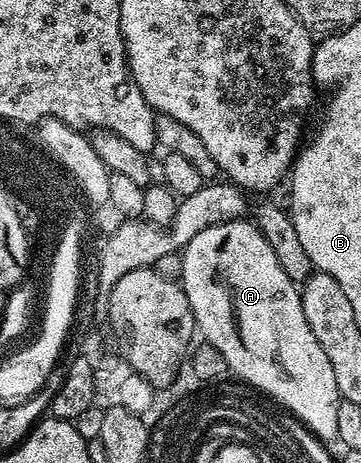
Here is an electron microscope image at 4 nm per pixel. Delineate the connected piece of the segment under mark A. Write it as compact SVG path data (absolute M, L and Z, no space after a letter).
M231 219L228 223L217 223L208 229L204 229L200 233L196 233L194 237L188 240L186 246L180 251L180 286L182 294L186 296L186 303L190 307L190 311L194 314L194 326L200 332L201 338L205 342L210 343L223 354L227 368L231 372L235 371L237 378L241 382L256 389L259 387L266 395L271 395L278 403L283 403L285 410L290 415L297 417L306 425L322 441L337 440L338 430L336 429L336 413L340 396L338 393L338 382L336 381L336 373L332 373L332 361L328 361L328 353L324 353L324 349L320 345L320 341L316 341L316 337L312 333L312 329L308 325L304 317L302 309L302 300L300 298L299 288L296 286L295 280L290 279L284 273L284 269L280 269L280 265L274 262L274 254L272 253L272 245L268 245L268 241L258 230L253 222L243 221L242 219Z

